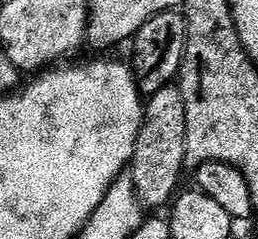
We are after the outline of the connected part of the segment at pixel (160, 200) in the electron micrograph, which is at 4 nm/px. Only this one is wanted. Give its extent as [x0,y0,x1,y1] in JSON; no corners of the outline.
[130,83,187,206]

